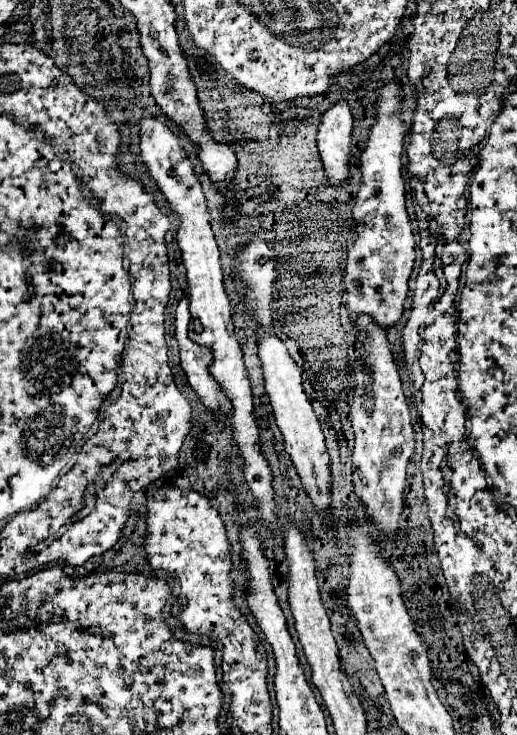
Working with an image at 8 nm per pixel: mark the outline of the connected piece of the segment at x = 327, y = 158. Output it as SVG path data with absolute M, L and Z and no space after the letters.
M336 101L322 113L318 125L318 149L332 185L348 177L350 161L350 135L352 135L352 115L346 101Z

